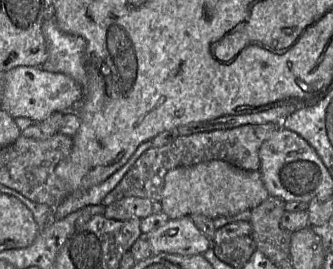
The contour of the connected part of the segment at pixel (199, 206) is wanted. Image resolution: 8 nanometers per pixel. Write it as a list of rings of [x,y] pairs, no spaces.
[[[210,160],[170,170],[164,178],[160,203],[162,212],[171,220],[195,214],[214,220],[220,216],[234,216],[252,210],[269,196],[259,170],[243,170],[225,161]]]

